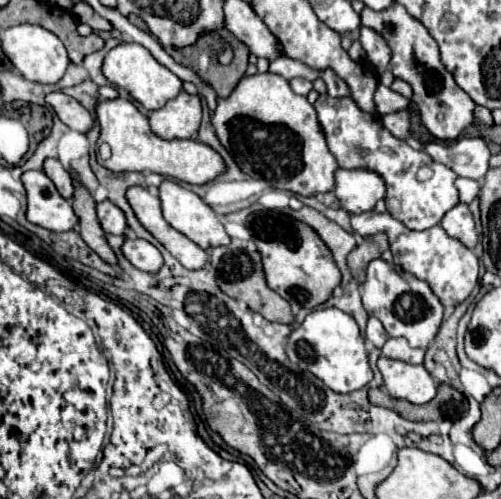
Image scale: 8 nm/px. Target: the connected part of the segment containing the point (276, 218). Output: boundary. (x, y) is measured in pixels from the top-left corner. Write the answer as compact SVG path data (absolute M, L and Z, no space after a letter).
M261 211L249 225L253 233L253 243L263 257L267 285L285 301L289 301L295 313L301 307L311 311L331 297L333 289L341 283L341 273L331 259L331 251L311 227L277 211Z

